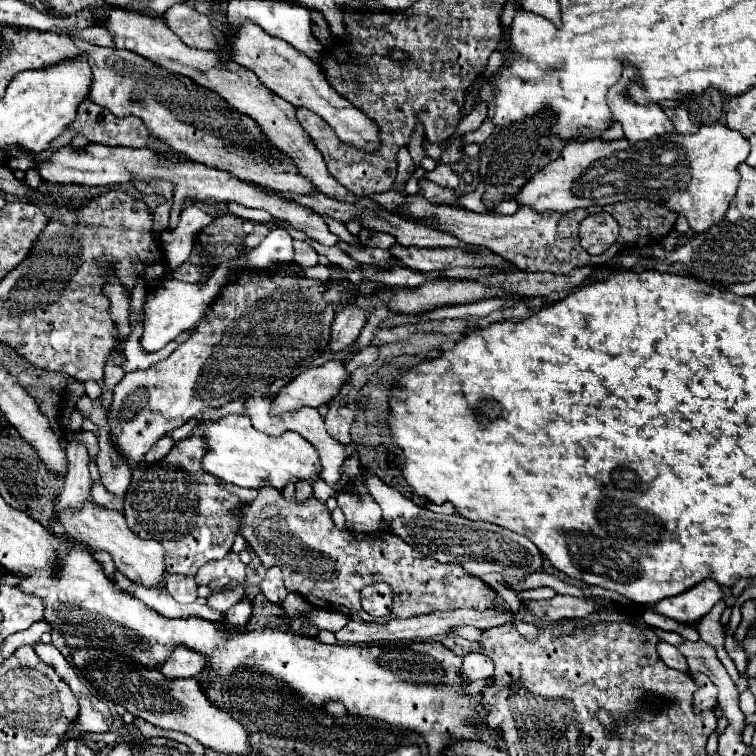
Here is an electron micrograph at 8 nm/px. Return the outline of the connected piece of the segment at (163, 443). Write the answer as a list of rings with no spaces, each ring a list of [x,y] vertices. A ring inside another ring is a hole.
[[[163,436],[161,440],[157,440],[155,446],[151,446],[151,450],[145,454],[145,460],[147,462],[155,462],[155,460],[161,460],[163,456],[167,456],[167,452],[173,448],[173,438],[171,436]]]

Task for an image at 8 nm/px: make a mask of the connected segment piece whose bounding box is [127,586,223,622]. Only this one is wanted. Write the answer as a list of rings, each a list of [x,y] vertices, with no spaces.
[[[131,588],[127,590],[127,594],[137,596],[137,600],[141,600],[147,608],[161,612],[161,616],[167,618],[189,618],[189,616],[201,616],[203,620],[211,620],[211,622],[219,622],[223,618],[221,612],[215,612],[213,608],[209,608],[207,604],[179,604],[171,598],[171,594],[167,590],[159,590],[159,588]]]

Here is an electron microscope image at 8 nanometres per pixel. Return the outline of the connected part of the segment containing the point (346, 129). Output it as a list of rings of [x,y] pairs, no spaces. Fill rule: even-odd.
[[[245,22],[239,32],[231,38],[231,54],[237,64],[243,64],[245,68],[253,70],[259,80],[277,96],[291,102],[297,108],[307,108],[315,114],[319,114],[343,140],[345,144],[351,144],[355,148],[363,148],[365,152],[375,152],[379,148],[379,128],[369,120],[361,110],[357,110],[351,102],[347,102],[343,96],[333,92],[329,82],[323,78],[323,72],[319,64],[315,64],[305,54],[297,52],[291,44],[273,38],[259,30],[259,26]]]

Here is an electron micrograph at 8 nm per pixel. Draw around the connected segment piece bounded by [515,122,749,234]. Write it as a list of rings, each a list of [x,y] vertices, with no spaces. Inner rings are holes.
[[[721,122],[709,124],[699,128],[697,134],[679,134],[671,132],[667,136],[655,136],[651,140],[641,140],[641,142],[629,142],[625,138],[621,140],[585,140],[585,142],[569,142],[563,150],[563,154],[547,164],[543,170],[539,170],[515,196],[515,202],[521,206],[529,206],[537,212],[545,210],[555,210],[555,212],[571,212],[575,208],[589,208],[589,206],[605,206],[605,204],[615,204],[623,200],[651,200],[651,202],[665,202],[667,208],[673,212],[683,214],[691,230],[695,234],[701,234],[709,230],[713,224],[721,222],[725,216],[737,184],[739,184],[739,172],[737,166],[745,162],[749,156],[749,142],[739,136],[739,132],[727,128]]]

